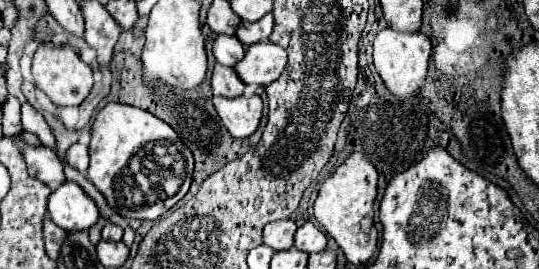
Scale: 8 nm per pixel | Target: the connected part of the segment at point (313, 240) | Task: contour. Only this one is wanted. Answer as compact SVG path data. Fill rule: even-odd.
M307 221L305 225L301 225L295 233L295 247L305 251L305 253L315 253L315 251L323 251L327 245L327 237L325 233L315 227L311 221Z

